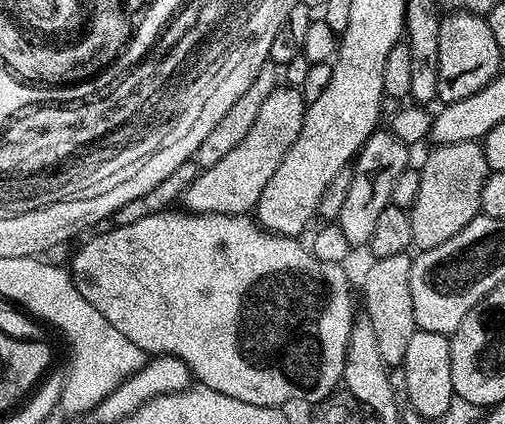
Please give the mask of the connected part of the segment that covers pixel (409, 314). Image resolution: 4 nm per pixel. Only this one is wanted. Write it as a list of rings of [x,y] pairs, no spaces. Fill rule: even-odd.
[[[409,253],[387,255],[387,259],[376,259],[365,273],[365,313],[368,323],[375,327],[375,339],[379,343],[379,355],[386,365],[404,366],[407,343],[418,328],[415,323],[415,307],[411,303],[411,267],[413,257]]]

